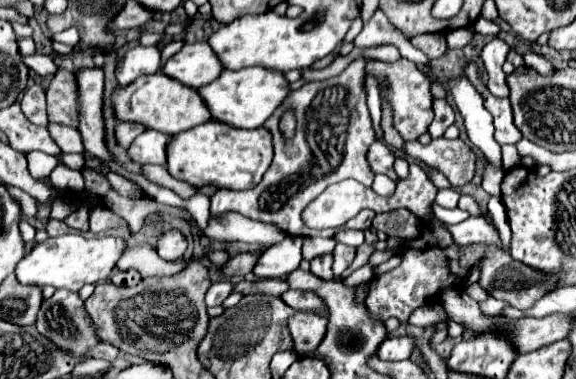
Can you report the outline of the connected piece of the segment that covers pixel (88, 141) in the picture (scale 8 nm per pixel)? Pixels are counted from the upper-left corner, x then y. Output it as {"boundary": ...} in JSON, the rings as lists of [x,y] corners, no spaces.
{"boundary":[[[84,68],[76,74],[76,80],[80,88],[80,134],[84,148],[92,156],[114,162],[104,140],[104,72],[102,68]]]}

